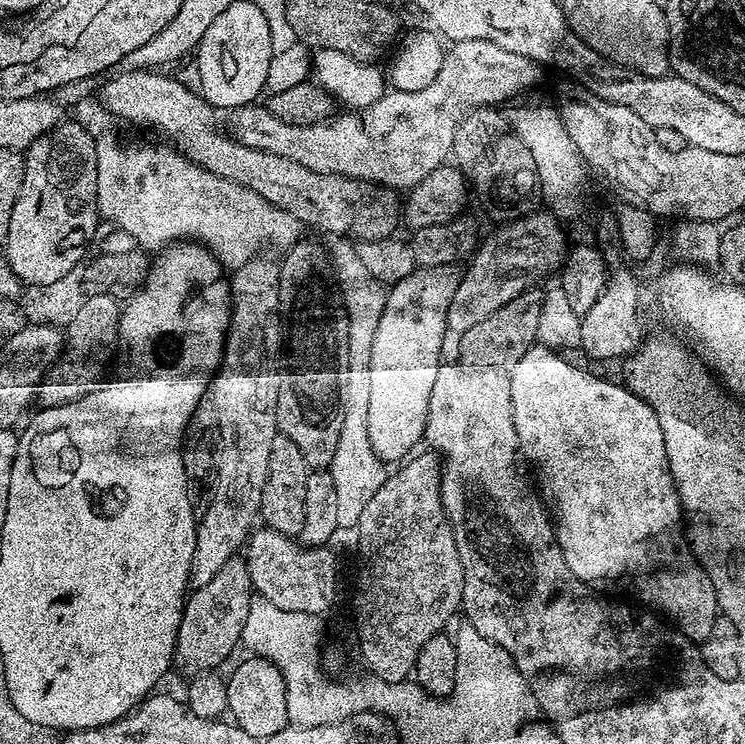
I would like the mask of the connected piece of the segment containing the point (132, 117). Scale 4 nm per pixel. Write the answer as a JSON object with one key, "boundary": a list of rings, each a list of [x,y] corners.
{"boundary":[[[139,68],[133,72],[125,72],[123,70],[117,71],[115,74],[109,75],[108,81],[103,81],[102,87],[98,92],[98,100],[104,103],[104,108],[108,112],[113,112],[120,120],[129,120],[132,124],[141,124],[144,128],[153,128],[156,132],[165,132],[172,141],[170,141],[171,147],[180,152],[190,162],[196,163],[198,167],[205,168],[211,174],[216,174],[220,178],[226,178],[230,182],[238,182],[238,186],[246,186],[249,190],[254,190],[254,194],[262,194],[262,198],[266,198],[266,202],[270,202],[274,206],[278,206],[278,210],[286,210],[286,214],[294,214],[294,218],[300,220],[301,225],[307,226],[308,224],[312,228],[317,228],[320,232],[329,232],[329,237],[332,238],[351,238],[353,241],[359,242],[362,240],[387,240],[393,235],[392,232],[396,227],[401,227],[402,224],[402,200],[393,189],[385,188],[382,184],[369,184],[366,180],[352,180],[349,176],[335,176],[334,174],[318,174],[314,170],[306,170],[306,166],[298,166],[298,162],[290,162],[290,158],[282,158],[278,154],[270,154],[269,152],[263,152],[257,148],[251,148],[246,146],[242,142],[238,142],[236,137],[224,132],[216,125],[216,116],[218,116],[217,109],[213,108],[199,91],[187,88],[180,80],[175,80],[172,76],[163,76],[165,73],[160,70],[145,70]]]}

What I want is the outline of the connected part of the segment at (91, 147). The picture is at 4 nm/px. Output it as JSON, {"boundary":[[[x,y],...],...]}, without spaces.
{"boundary":[[[61,122],[24,152],[22,190],[18,190],[18,202],[14,202],[14,214],[10,214],[10,234],[2,246],[3,255],[7,256],[14,274],[18,274],[24,286],[50,286],[70,271],[77,271],[89,255],[88,247],[96,236],[96,227],[102,224],[98,206],[97,137],[80,124],[68,123]]]}

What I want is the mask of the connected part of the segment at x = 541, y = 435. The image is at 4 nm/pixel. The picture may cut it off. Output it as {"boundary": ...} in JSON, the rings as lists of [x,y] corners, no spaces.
{"boundary":[[[534,346],[530,350],[526,350],[526,354],[522,354],[522,358],[518,358],[516,365],[508,372],[508,381],[510,382],[510,406],[514,414],[514,430],[518,430],[520,454],[530,464],[532,460],[534,480],[556,529],[556,541],[560,547],[560,558],[564,567],[577,580],[593,589],[603,590],[605,593],[625,592],[626,595],[641,600],[641,602],[636,601],[641,605],[647,606],[665,617],[668,615],[669,621],[676,620],[672,622],[687,640],[699,642],[710,638],[710,630],[718,615],[714,586],[708,581],[708,575],[704,573],[704,569],[696,563],[696,557],[692,555],[686,543],[683,508],[680,505],[680,499],[666,462],[666,448],[662,442],[662,428],[658,426],[658,416],[654,414],[654,410],[646,401],[638,398],[623,383],[617,382],[615,384],[612,380],[599,380],[594,373],[583,372],[578,365],[567,364],[560,356],[563,355],[559,351],[543,346]]]}

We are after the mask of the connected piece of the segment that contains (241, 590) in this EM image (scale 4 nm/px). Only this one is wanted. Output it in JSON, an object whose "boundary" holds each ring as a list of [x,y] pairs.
{"boundary":[[[234,558],[210,578],[210,582],[197,588],[185,599],[182,622],[178,626],[178,638],[176,639],[176,654],[174,657],[175,671],[180,671],[184,678],[201,676],[204,672],[216,670],[219,664],[228,660],[228,655],[242,644],[242,626],[246,626],[246,614],[250,614],[250,602],[254,599],[254,589],[250,582],[250,570],[247,559]]]}

